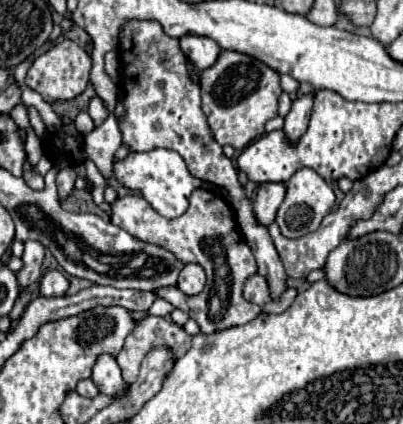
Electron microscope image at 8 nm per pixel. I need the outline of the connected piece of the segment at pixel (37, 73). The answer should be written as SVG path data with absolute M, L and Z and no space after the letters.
M63 40L61 44L49 48L47 52L43 52L41 56L35 58L31 70L27 72L25 82L29 82L31 88L35 86L35 90L47 102L51 102L51 100L71 100L85 90L85 86L89 84L89 74L91 74L89 54L81 46L77 46L73 40Z

